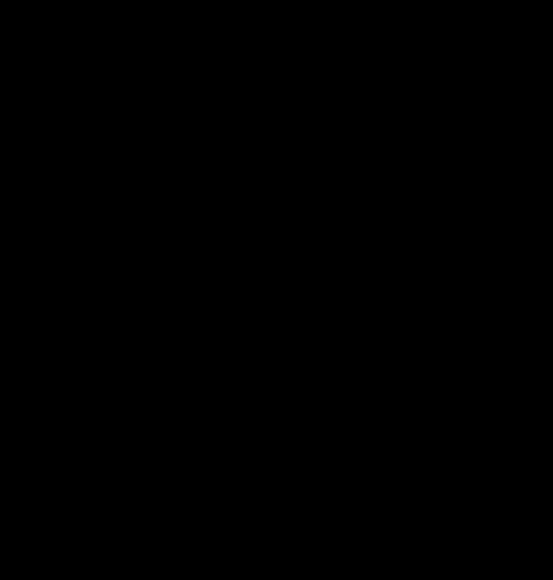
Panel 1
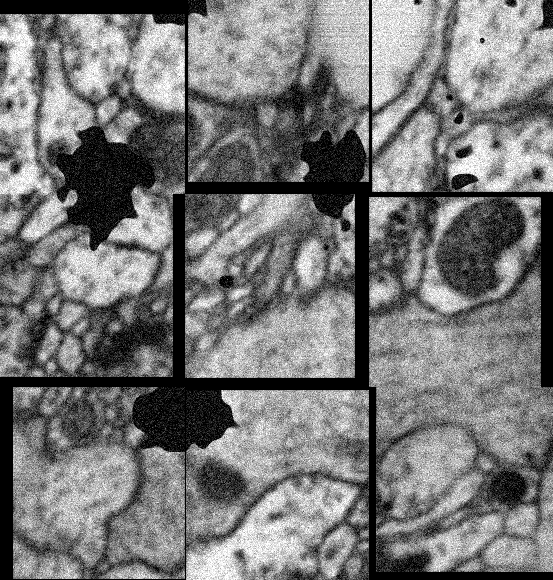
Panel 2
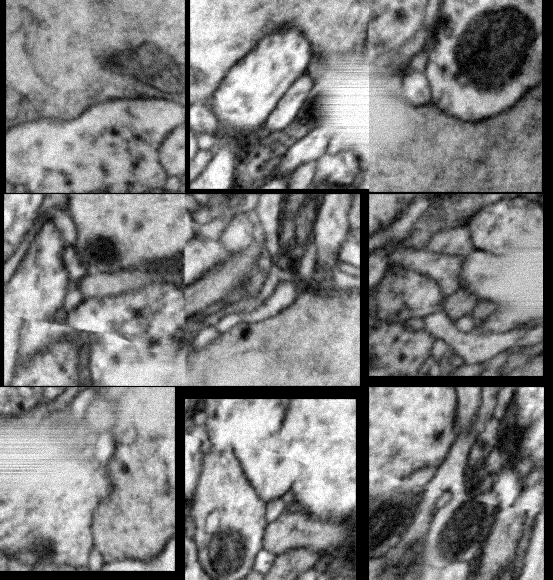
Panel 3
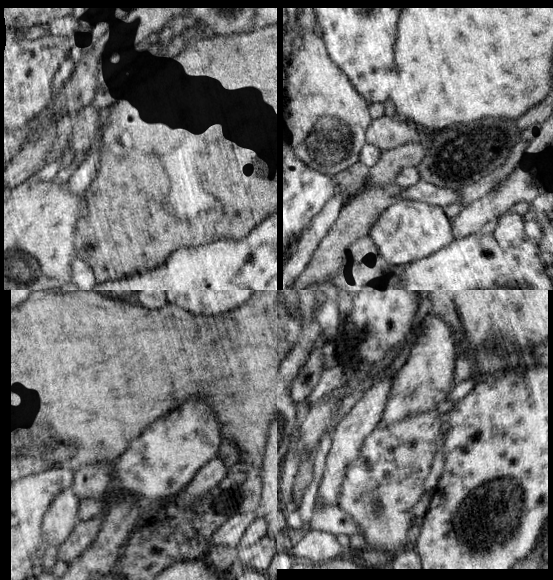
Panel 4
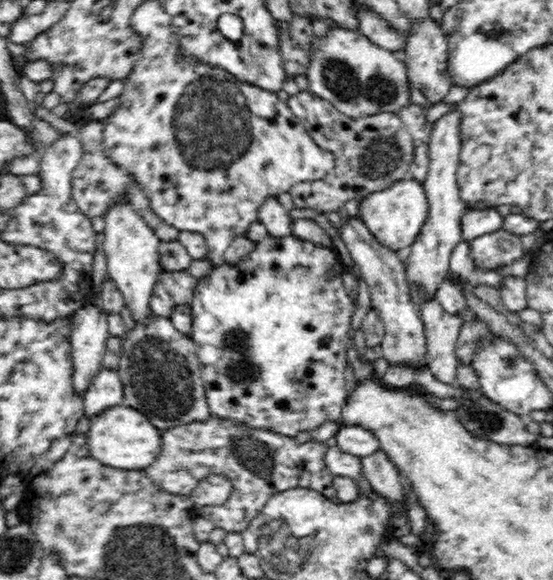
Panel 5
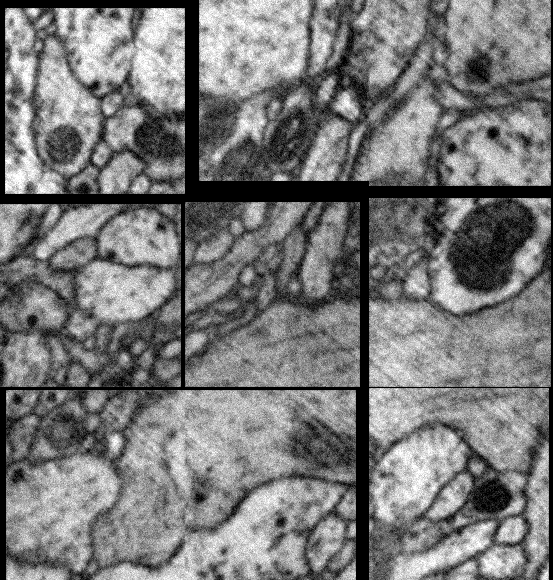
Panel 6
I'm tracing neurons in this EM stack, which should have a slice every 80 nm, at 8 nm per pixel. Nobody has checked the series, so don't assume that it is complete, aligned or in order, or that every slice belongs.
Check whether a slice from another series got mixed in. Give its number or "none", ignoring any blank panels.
5

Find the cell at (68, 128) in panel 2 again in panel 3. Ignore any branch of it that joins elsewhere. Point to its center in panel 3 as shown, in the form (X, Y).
(229, 555)

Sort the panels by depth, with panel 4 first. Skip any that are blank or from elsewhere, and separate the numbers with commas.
4, 3, 6, 2

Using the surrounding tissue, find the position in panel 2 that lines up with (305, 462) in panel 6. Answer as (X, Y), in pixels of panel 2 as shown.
(319, 462)

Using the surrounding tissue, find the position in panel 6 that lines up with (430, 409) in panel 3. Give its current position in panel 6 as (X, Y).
(279, 17)

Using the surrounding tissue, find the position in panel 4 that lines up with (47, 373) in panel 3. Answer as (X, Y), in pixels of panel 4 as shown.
(394, 455)

